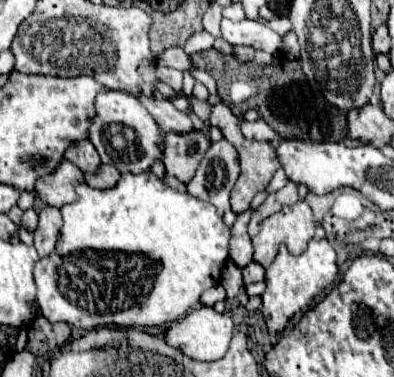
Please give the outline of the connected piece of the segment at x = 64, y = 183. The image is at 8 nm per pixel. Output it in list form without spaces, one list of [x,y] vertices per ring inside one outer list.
[[[70,161],[60,163],[60,167],[48,175],[48,179],[40,179],[40,183],[36,183],[36,195],[52,205],[52,207],[62,207],[66,203],[74,203],[78,199],[74,185],[76,183],[84,183],[84,173],[72,165]]]

